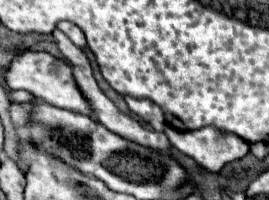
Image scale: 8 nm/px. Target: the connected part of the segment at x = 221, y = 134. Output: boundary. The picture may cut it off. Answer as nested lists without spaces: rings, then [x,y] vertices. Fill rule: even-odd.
[[[216,126],[194,130],[190,136],[194,140],[194,162],[208,174],[220,172],[228,162],[240,160],[250,152],[250,144],[246,140]]]

